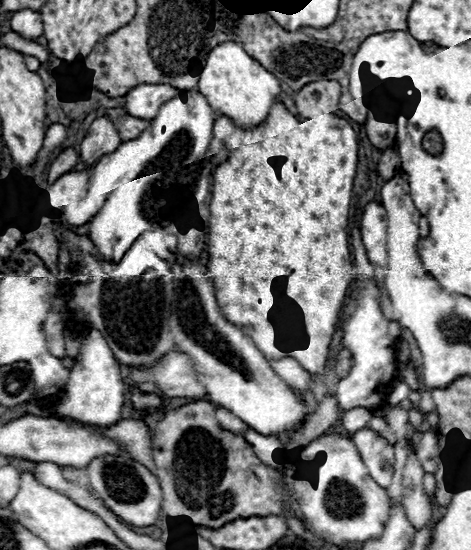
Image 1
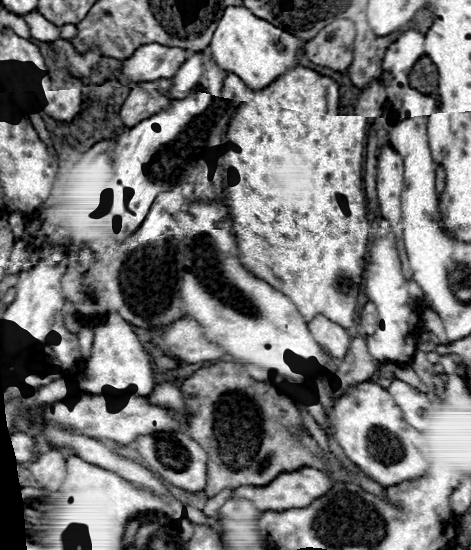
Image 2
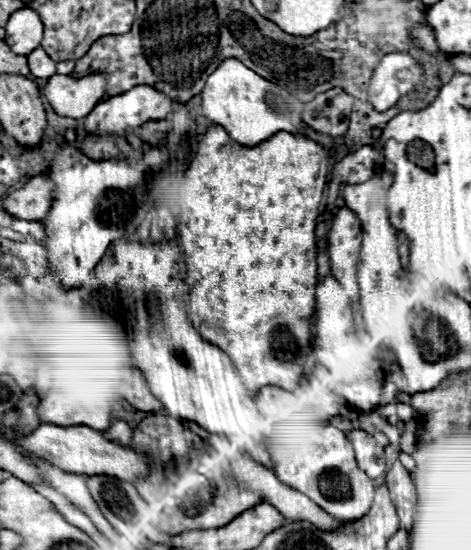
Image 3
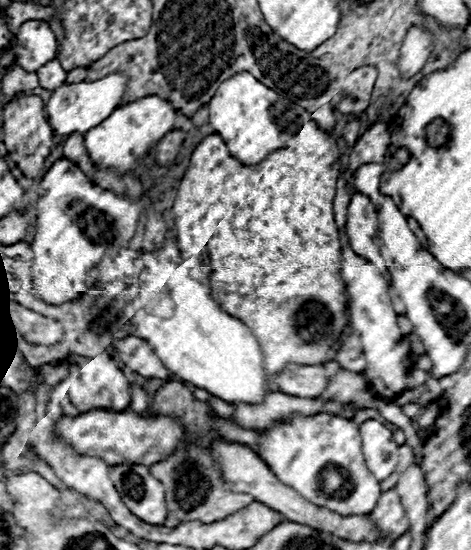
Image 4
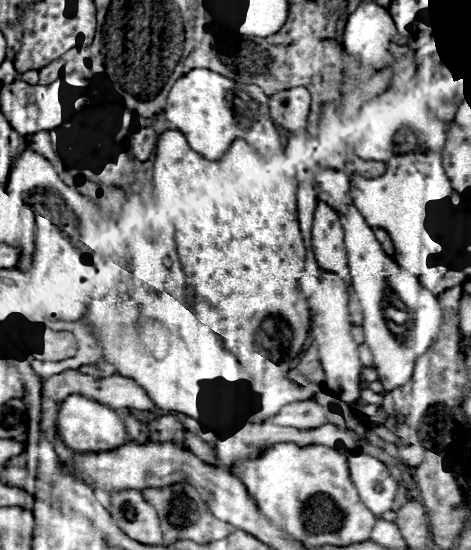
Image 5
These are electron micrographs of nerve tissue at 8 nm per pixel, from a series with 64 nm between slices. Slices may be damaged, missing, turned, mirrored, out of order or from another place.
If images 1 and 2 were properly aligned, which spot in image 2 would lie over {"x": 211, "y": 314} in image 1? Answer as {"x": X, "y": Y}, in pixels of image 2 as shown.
{"x": 234, "y": 270}

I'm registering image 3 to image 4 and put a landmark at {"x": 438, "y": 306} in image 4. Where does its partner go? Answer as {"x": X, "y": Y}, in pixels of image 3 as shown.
{"x": 417, "y": 319}

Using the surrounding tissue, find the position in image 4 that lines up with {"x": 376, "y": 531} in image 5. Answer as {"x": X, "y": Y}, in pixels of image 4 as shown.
{"x": 378, "y": 501}

